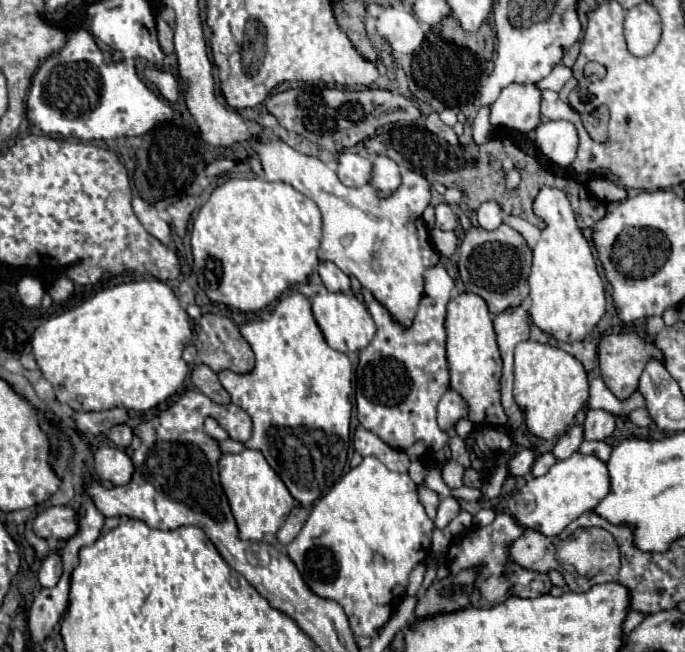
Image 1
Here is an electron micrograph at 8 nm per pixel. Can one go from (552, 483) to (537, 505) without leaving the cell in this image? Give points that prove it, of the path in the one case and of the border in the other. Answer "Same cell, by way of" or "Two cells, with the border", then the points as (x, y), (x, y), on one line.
Same cell, by way of (546, 504)

